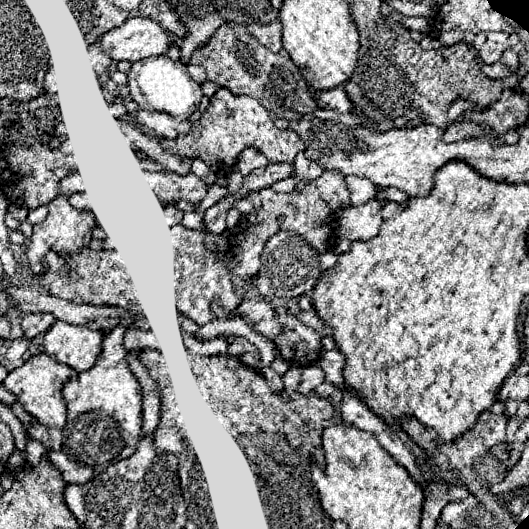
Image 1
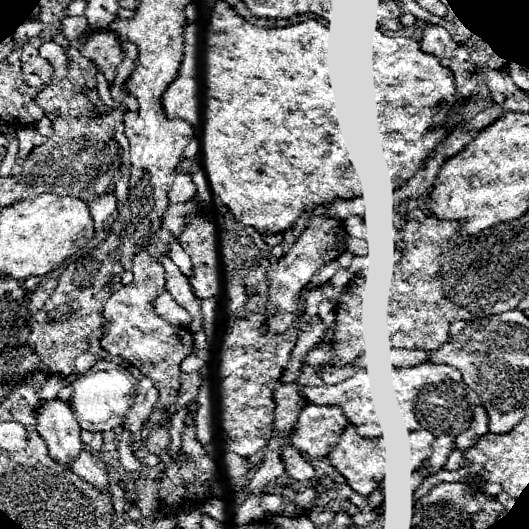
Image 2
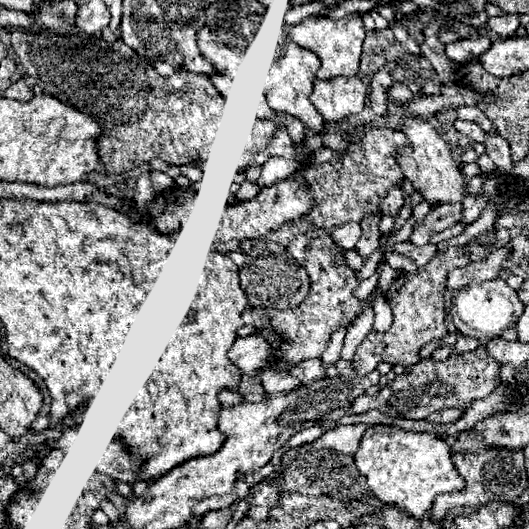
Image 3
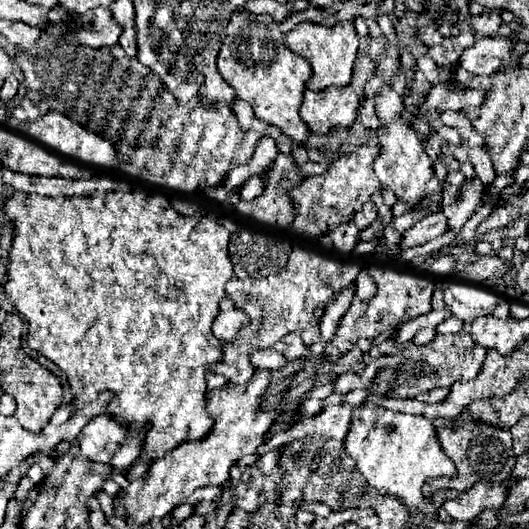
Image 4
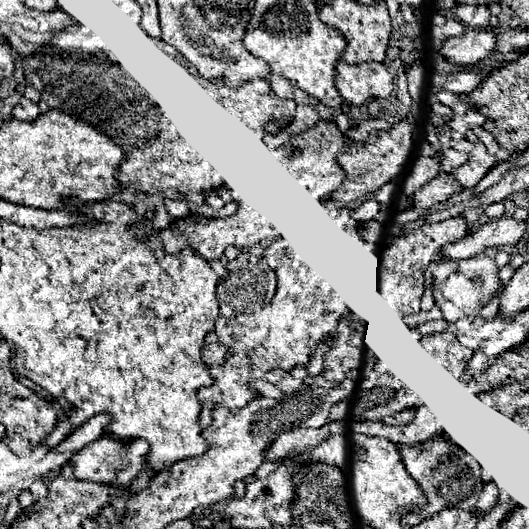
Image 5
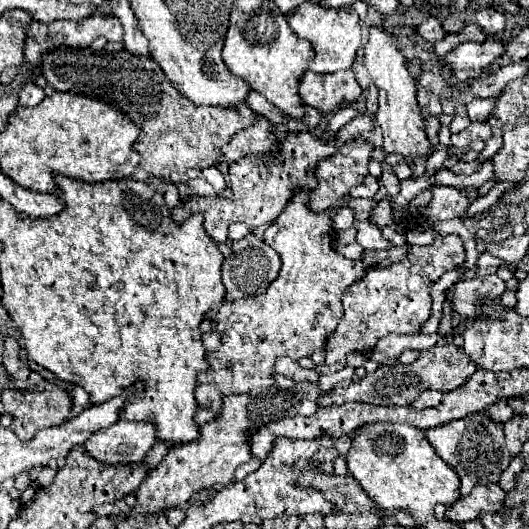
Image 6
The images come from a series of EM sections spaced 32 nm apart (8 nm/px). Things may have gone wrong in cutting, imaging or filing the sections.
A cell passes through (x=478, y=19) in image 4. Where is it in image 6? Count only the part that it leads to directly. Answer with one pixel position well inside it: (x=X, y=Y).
(x=491, y=21)

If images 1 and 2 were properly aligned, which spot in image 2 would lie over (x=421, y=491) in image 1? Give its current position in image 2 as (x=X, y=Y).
(x=501, y=111)

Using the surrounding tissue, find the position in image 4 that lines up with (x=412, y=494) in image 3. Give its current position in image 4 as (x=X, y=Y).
(x=401, y=477)

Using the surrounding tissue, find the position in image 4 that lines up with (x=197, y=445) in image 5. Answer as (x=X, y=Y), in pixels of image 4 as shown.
(x=199, y=425)

